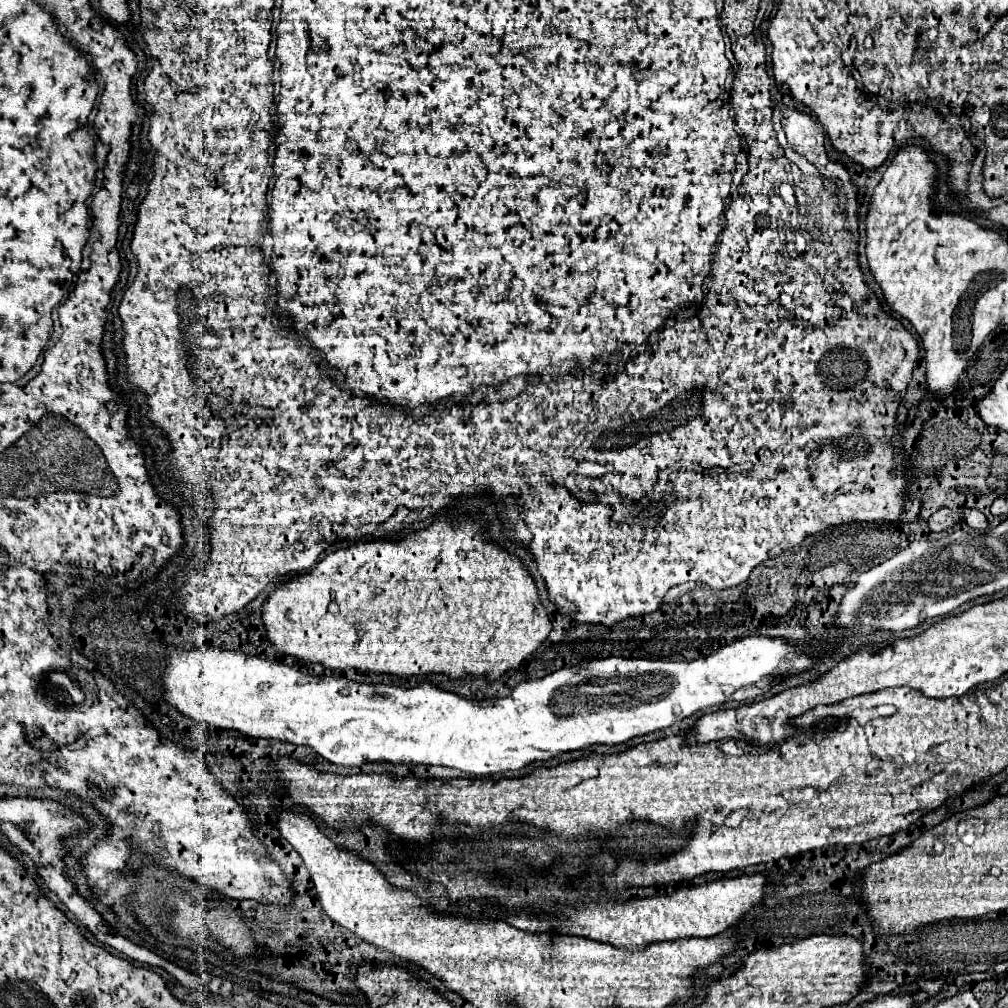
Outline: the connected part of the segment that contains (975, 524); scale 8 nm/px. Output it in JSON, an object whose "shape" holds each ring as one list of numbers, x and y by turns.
{"shape":[[965,510,965,522,975,530,987,530,989,528,985,514,979,510]]}

